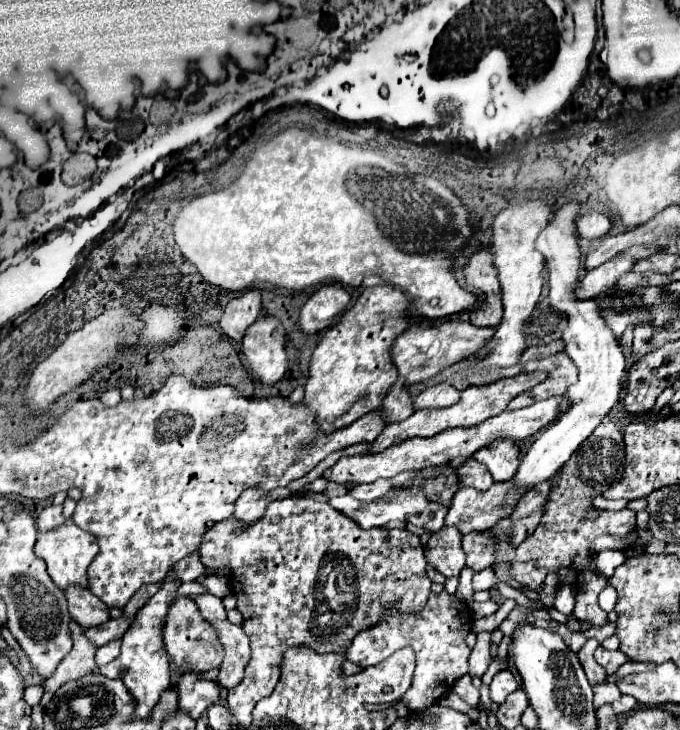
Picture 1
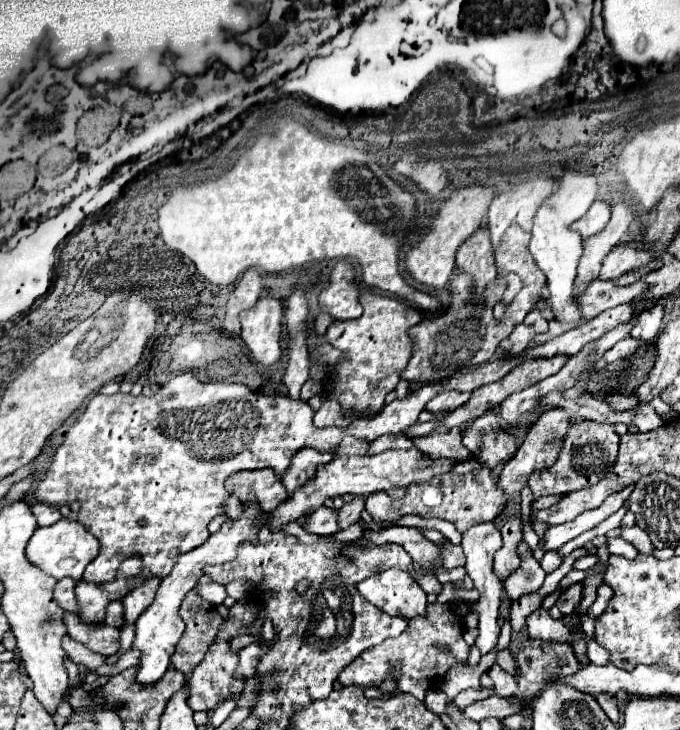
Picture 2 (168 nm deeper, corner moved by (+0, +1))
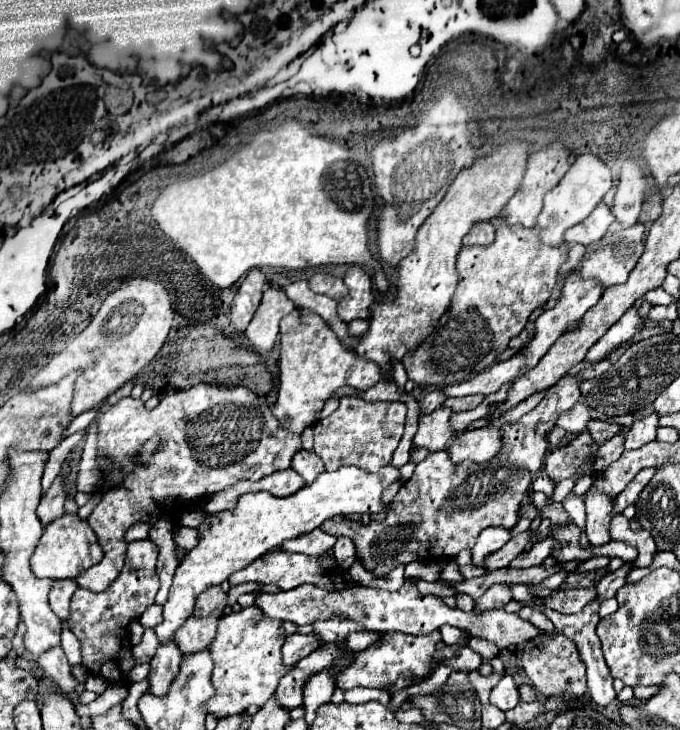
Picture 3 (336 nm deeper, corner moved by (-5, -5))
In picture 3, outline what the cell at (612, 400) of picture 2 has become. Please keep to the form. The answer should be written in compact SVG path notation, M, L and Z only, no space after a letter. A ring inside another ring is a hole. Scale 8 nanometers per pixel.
M589 423L589 427L587 427L587 431L593 435L593 439L595 441L599 441L599 439L603 439L603 441L607 441L607 439L611 439L613 435L617 435L617 433L621 433L621 425L619 423Z

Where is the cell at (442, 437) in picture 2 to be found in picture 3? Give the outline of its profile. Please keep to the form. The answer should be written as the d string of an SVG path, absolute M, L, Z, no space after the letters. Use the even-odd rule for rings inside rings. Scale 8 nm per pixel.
M437 407L433 413L419 419L419 431L415 433L413 445L427 451L443 451L449 439L457 437L457 431L449 431L449 419L453 411L447 407Z

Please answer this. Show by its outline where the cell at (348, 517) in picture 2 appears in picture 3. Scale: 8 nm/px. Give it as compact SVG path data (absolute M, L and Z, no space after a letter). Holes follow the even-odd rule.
M337 537L333 553L335 553L337 563L345 569L349 569L351 563L355 561L355 547L353 547L353 541L349 537Z

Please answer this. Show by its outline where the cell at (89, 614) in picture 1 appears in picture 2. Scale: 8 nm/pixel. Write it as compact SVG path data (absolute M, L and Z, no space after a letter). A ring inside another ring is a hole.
M60 579L54 585L54 599L58 601L58 605L64 611L78 613L78 609L76 609L76 595L74 595L74 581L72 579Z

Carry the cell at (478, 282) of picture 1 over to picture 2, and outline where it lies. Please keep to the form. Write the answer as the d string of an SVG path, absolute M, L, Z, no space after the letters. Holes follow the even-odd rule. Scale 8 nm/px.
M488 229L474 231L456 251L456 265L460 271L470 273L476 279L476 297L482 297L488 281L496 279L496 265L492 261L492 243Z

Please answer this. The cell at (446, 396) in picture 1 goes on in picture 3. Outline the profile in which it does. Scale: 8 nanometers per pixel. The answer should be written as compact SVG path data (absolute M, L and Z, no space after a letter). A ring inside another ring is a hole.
M467 395L467 397L449 397L443 407L449 407L451 411L459 413L459 411L469 411L473 407L477 407L477 403L481 403L483 395Z

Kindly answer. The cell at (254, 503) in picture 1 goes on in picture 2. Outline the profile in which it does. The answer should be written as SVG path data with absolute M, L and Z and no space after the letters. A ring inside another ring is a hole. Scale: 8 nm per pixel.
M274 469L236 471L228 477L226 487L238 499L248 497L248 493L252 491L256 495L256 499L260 501L260 507L264 511L272 511L288 495L282 481L280 481L280 477L274 473Z

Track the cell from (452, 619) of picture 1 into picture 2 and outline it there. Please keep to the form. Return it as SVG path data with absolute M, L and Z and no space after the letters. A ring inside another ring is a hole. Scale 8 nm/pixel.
M430 603L426 619L422 619L422 617L412 619L400 637L382 641L380 645L368 649L368 653L362 653L360 657L356 657L356 661L352 661L352 665L348 665L338 675L338 681L344 687L348 687L348 685L362 685L362 687L376 685L376 687L380 687L380 683L386 677L394 677L396 685L402 693L410 693L416 699L424 701L426 691L430 687L434 687L436 683L440 683L440 679L450 669L450 665L454 665L456 661L466 663L470 647L464 643L462 633L464 633L462 619L458 615L454 615L448 609L448 605ZM436 645L448 647L448 651L442 651Z

